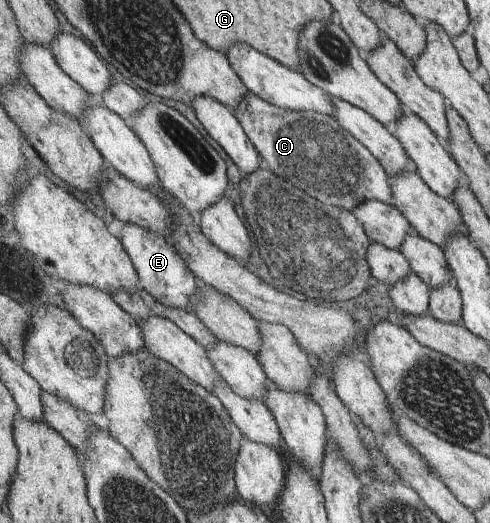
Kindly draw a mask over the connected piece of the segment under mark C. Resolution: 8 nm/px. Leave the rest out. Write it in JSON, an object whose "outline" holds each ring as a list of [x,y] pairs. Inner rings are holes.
{"outline":[[[251,91],[233,112],[255,141],[268,167],[324,204],[338,205],[349,211],[365,200],[394,205],[390,176],[382,162],[333,116],[286,110]]]}

